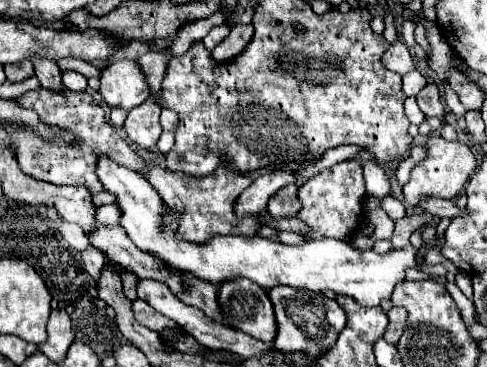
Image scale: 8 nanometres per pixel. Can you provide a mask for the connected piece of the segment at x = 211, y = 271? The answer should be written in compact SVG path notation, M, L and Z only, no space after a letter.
M102 157L98 163L98 179L104 185L104 191L118 197L118 207L122 209L122 227L138 249L152 253L162 261L168 261L176 269L188 271L194 277L214 285L236 277L246 277L262 285L264 289L276 285L290 285L294 289L310 289L318 293L324 289L332 289L338 295L354 297L360 305L380 305L380 301L388 299L394 287L404 281L404 271L420 263L416 259L418 249L414 249L412 245L378 255L374 249L360 251L338 239L318 239L306 241L302 245L284 245L278 241L262 239L258 235L214 235L206 243L180 241L178 223L172 223L166 213L168 207L142 175L116 165L108 157Z

